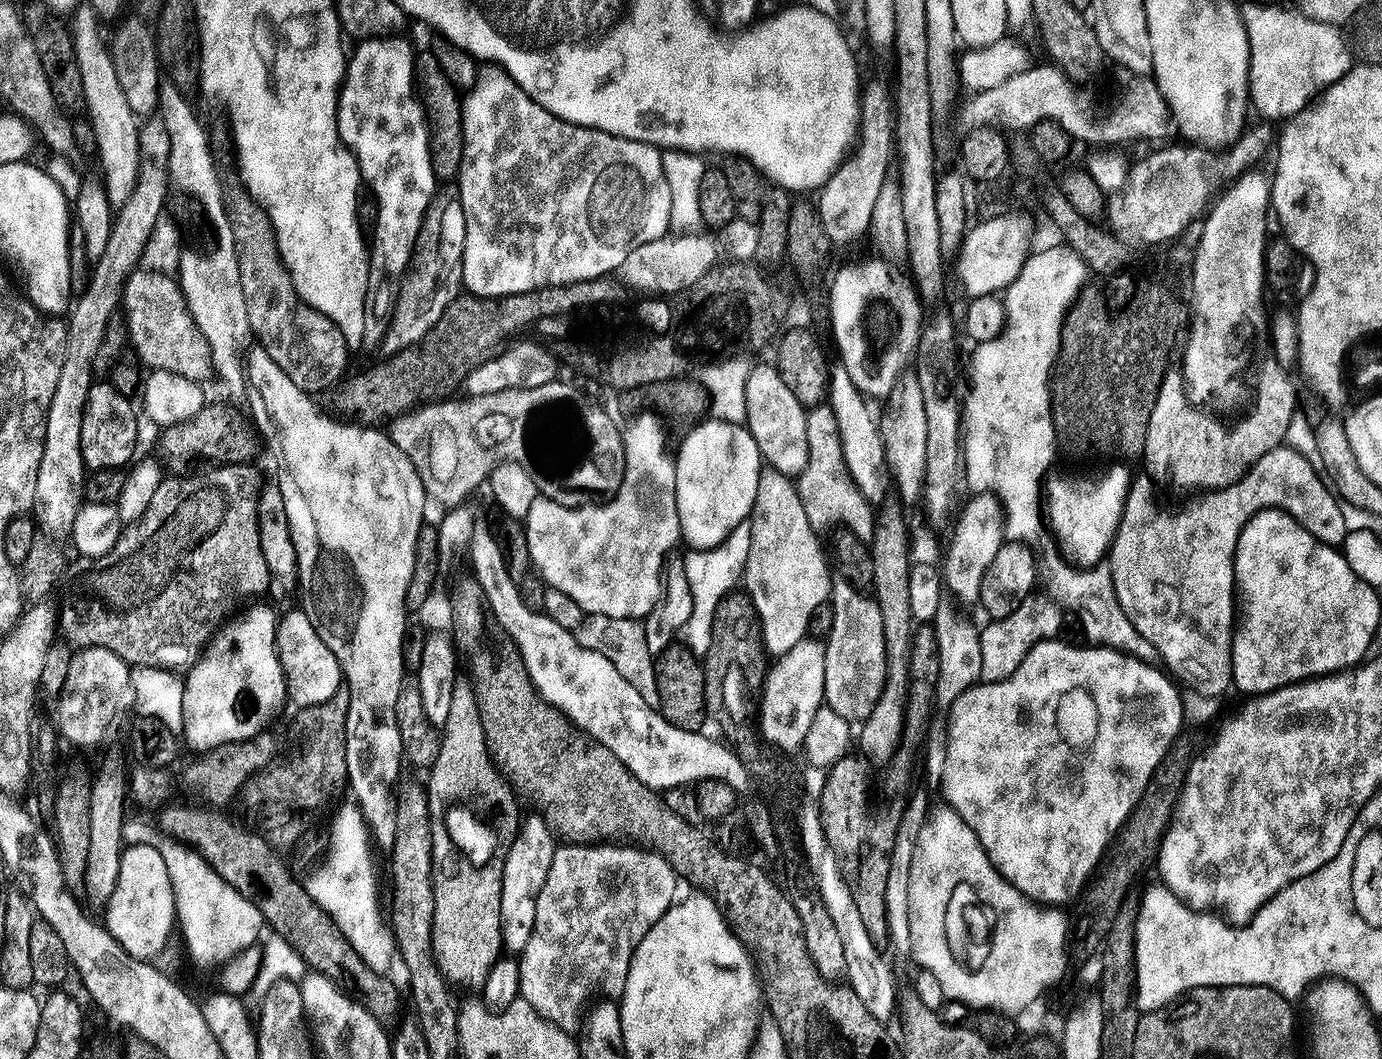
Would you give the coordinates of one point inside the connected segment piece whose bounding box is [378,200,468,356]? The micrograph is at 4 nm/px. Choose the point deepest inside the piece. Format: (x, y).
(420, 306)

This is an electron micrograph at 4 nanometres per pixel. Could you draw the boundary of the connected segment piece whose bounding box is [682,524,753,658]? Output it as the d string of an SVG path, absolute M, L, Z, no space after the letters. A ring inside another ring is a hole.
M744 525L732 532L731 538L719 547L710 551L689 551L686 566L682 568L686 574L694 598L695 610L687 626L687 645L692 647L698 658L706 658L713 648L713 630L716 626L717 614L725 605L725 600L743 583L744 572L749 564L753 548L753 532L751 525Z

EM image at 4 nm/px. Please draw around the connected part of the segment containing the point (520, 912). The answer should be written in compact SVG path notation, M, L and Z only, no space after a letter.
M537 814L523 821L520 837L512 848L508 859L506 877L506 923L504 926L504 942L509 949L527 949L528 941L536 928L538 918L538 902L546 882L550 878L550 870L558 851L558 840L552 825L543 815Z

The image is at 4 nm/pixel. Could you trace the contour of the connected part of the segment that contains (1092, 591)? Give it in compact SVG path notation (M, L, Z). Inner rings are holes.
M1056 539L1050 542L1048 547L1050 552L1054 552L1054 560L1048 558L1046 552L1038 555L1038 568L1041 581L1044 582L1052 600L1058 602L1063 607L1067 606L1072 610L1084 611L1084 622L1092 625L1095 634L1093 640L1098 644L1112 644L1115 640L1114 630L1116 628L1115 618L1118 615L1118 605L1116 602L1116 591L1114 590L1113 570L1111 565L1102 563L1095 569L1083 570L1073 567L1061 554L1060 546Z

